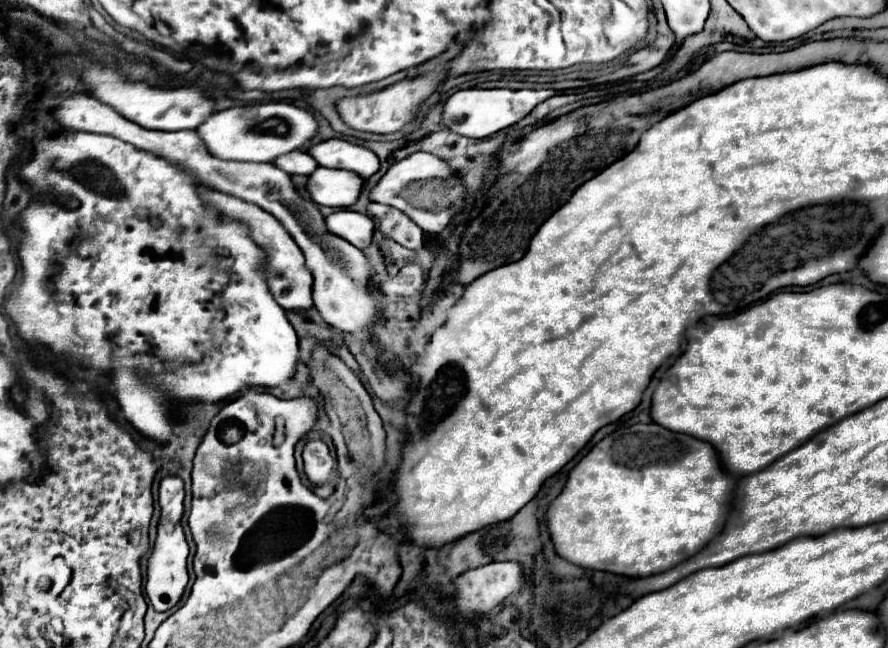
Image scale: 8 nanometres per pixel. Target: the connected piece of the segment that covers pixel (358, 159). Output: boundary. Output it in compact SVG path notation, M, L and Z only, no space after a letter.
M329 139L317 143L309 149L309 153L321 167L355 171L363 179L369 179L373 173L379 171L379 159L373 151L343 139Z

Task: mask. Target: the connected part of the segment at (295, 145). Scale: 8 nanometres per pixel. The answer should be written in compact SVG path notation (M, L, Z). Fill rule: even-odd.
M269 101L245 107L231 107L219 113L213 113L207 123L199 125L199 137L207 143L207 149L221 159L231 161L253 161L253 163L271 163L273 159L303 149L317 135L315 117L291 103Z

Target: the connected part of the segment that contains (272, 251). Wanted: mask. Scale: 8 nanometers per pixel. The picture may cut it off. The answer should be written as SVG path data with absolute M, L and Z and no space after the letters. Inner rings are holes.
M207 189L203 193L203 199L209 201L213 207L217 207L221 211L223 217L227 219L237 219L237 221L245 221L251 227L251 237L255 239L255 243L265 249L267 253L267 261L265 261L265 275L267 275L267 283L269 289L275 297L275 301L287 309L287 311L299 311L299 309L311 309L313 307L313 275L305 265L305 257L303 251L295 245L293 237L287 233L287 229L283 227L283 223L279 219L275 219L271 213L263 211L261 207L257 207L255 203L247 203L243 199L225 195L221 191L215 189Z

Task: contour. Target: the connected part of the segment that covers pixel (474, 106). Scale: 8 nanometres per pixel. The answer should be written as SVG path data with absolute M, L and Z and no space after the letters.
M465 89L465 91L455 91L443 109L443 125L447 125L451 131L473 137L473 139L485 139L491 137L493 133L515 125L523 117L527 117L533 107L543 103L545 99L557 95L557 91L551 89Z

